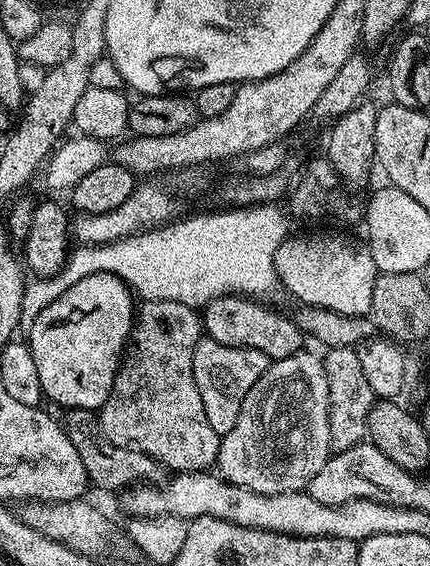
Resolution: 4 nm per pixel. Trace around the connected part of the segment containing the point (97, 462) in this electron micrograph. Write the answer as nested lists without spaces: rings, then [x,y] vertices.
[[[70,409],[64,414],[65,433],[75,443],[75,451],[79,451],[79,459],[83,459],[83,467],[89,476],[90,486],[98,485],[101,489],[117,489],[124,491],[142,483],[161,483],[166,480],[167,473],[161,464],[139,451],[131,451],[111,443],[107,435],[103,435],[98,414],[91,409]]]

